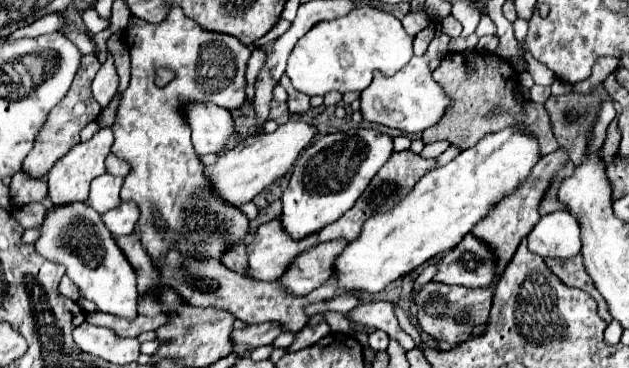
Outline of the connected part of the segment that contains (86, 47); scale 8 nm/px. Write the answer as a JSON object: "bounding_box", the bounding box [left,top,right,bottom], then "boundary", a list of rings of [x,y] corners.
{"bounding_box":[64,31,94,55],"boundary":[[[68,31],[64,33],[68,39],[72,39],[72,43],[78,47],[78,51],[82,51],[82,55],[86,53],[94,53],[94,43],[90,41],[90,37],[86,33],[80,33],[80,31]]]}

